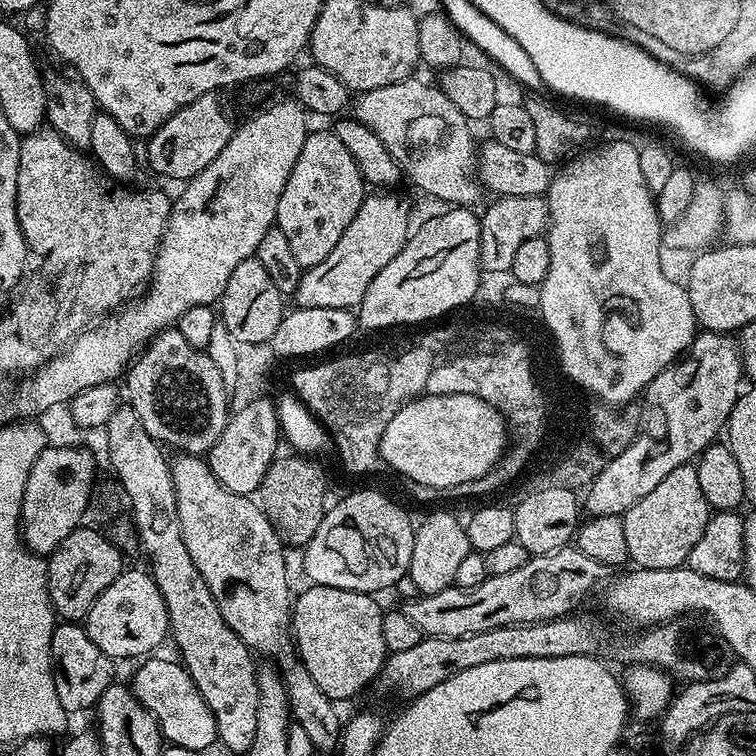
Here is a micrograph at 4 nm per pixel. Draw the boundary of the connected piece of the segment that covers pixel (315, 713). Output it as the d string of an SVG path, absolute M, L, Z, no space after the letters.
M176 454L171 457L172 477L174 478L174 494L178 502L178 522L182 522L182 538L186 542L186 551L198 566L198 574L206 582L226 626L242 638L242 642L257 657L265 656L265 661L275 662L288 694L288 710L291 719L306 735L310 737L313 749L328 752L335 749L342 740L342 719L337 705L322 689L318 682L310 678L310 670L300 661L294 643L294 637L290 631L292 627L293 597L288 597L288 564L284 561L285 545L274 526L266 518L266 514L260 509L259 503L251 495L232 493L211 472L207 459L199 455Z

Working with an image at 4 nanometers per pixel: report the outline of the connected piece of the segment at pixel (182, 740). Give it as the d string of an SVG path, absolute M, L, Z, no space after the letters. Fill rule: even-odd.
M148 658L143 661L144 664L130 679L130 687L143 708L149 712L158 722L160 727L160 735L164 737L169 745L185 748L186 750L194 750L198 754L204 754L211 744L217 743L216 723L214 722L214 714L210 714L210 706L206 706L206 702L202 698L202 694L194 686L194 682L190 678L190 674L184 669L183 663L172 660L152 660L156 658Z

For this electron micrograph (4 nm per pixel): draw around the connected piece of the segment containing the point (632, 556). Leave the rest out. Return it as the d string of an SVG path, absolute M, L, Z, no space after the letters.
M692 464L678 466L678 470L662 478L662 483L654 486L646 498L634 502L634 506L624 513L629 561L638 568L679 568L687 565L690 550L694 550L698 538L702 538L709 515L710 509L706 498L702 498L702 486L695 467Z

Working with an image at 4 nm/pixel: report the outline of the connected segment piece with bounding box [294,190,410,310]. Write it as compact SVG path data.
M372 190L365 195L358 214L346 226L342 238L338 238L334 250L318 266L307 269L301 275L294 293L299 307L336 307L355 309L362 302L370 282L402 250L408 241L408 204L396 190Z

